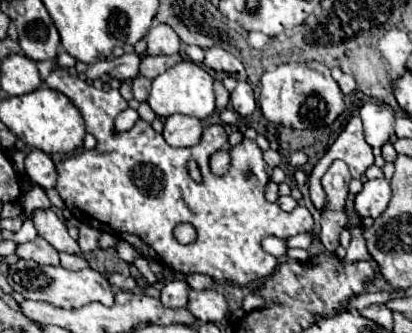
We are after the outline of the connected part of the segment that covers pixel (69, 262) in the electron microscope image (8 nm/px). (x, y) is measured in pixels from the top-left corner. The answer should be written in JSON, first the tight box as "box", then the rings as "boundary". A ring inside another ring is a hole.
{"box":[60,254,90,272],"boundary":[[[60,254],[60,264],[68,270],[74,270],[74,272],[90,268],[90,264],[84,256],[72,256],[72,254]]]}

